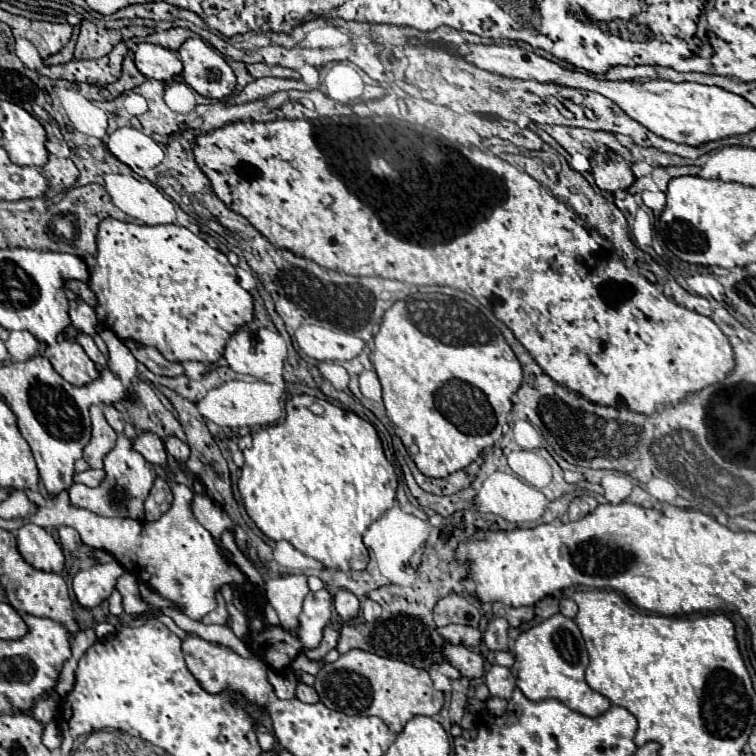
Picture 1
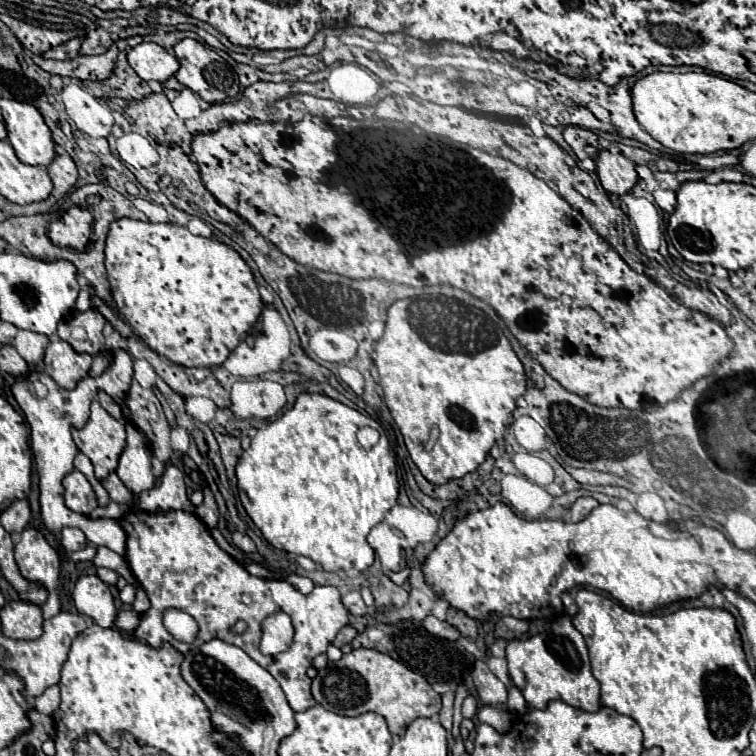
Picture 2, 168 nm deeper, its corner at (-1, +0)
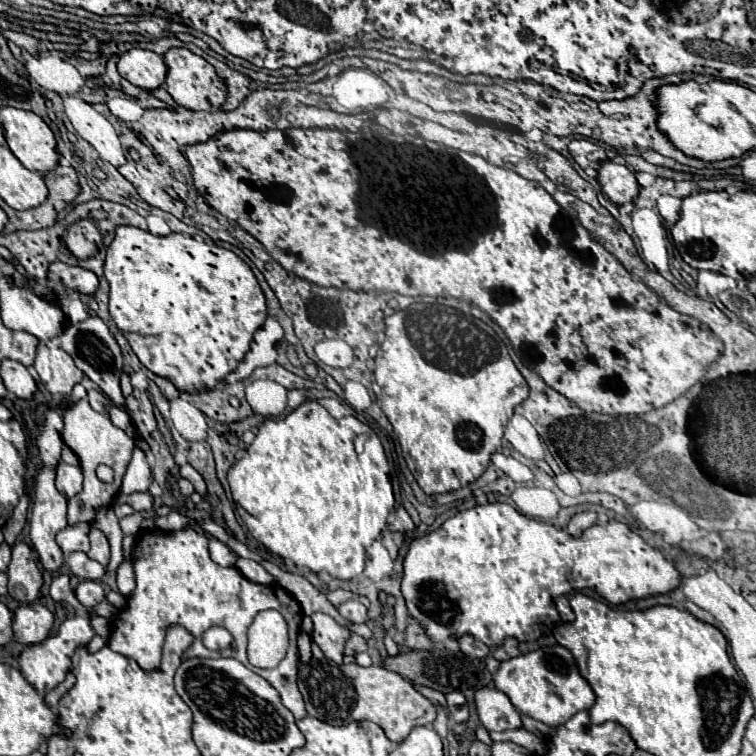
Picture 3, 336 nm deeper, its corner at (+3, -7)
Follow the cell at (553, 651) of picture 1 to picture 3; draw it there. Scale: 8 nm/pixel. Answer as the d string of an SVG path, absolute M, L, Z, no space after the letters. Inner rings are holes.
M562 645L536 649L500 663L498 673L494 675L494 685L508 695L522 715L542 721L548 727L560 727L578 711L588 711L590 705L594 705L594 691L582 681L582 677L578 677L574 657L570 657L570 651Z

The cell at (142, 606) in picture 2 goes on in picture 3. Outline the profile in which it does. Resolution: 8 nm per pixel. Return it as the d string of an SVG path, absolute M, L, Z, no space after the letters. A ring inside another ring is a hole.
M96 527L90 529L90 551L88 551L88 557L96 559L104 567L110 561L110 543L108 543L106 535L100 529L96 529Z

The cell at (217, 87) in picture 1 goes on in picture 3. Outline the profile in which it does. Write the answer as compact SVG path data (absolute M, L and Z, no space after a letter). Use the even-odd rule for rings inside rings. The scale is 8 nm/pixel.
M172 47L164 55L164 63L168 67L164 87L178 105L182 105L190 111L206 111L206 109L212 109L212 107L218 109L226 101L226 85L218 79L214 67L208 61L204 61L202 57L194 55L188 49Z

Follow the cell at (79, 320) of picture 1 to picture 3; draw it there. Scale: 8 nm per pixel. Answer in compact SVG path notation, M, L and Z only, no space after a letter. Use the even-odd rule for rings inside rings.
M90 315L86 321L78 323L78 325L70 325L64 329L64 333L60 335L60 347L74 359L74 363L78 365L78 369L84 371L86 377L90 377L96 387L102 389L102 393L116 405L116 407L124 407L124 395L120 389L120 375L124 369L124 359L122 359L122 349L116 343L114 335L110 333L110 329L106 327L106 323L98 317L98 315Z

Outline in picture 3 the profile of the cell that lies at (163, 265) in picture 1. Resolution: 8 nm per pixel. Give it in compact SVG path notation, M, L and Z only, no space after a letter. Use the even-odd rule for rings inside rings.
M118 227L116 237L108 247L104 275L110 283L112 321L124 333L140 363L154 375L172 381L178 391L196 393L214 389L238 367L250 351L254 333L268 317L266 297L252 269L234 251L214 243L196 241L188 235L170 233L166 237L158 237L142 229Z

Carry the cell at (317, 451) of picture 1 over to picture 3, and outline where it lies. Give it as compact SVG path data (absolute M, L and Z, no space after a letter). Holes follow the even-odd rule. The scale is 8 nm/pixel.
M304 401L300 407L296 407L284 419L266 419L260 425L254 443L246 449L246 455L230 467L228 483L230 483L230 489L232 489L234 503L242 509L242 511L238 511L242 521L246 523L252 537L258 543L262 543L268 551L280 555L282 559L292 559L298 567L308 567L314 573L326 571L330 577L336 577L336 579L352 579L352 577L356 577L364 571L366 545L380 539L380 533L386 527L386 517L394 509L394 493L392 493L392 483L390 475L388 475L390 471L391 466L386 459L385 450L382 449L382 443L380 443L378 435L368 425L360 423L356 417L334 419L322 405L318 405L318 401Z

